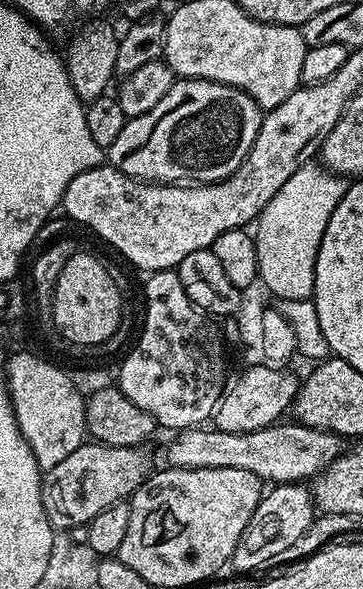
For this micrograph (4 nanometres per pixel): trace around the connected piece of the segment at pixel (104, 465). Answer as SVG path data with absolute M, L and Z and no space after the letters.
M94 440L84 441L61 464L42 475L41 504L49 524L56 531L69 532L75 526L86 526L97 512L109 508L109 504L130 499L152 469L145 451L138 446L107 446Z

